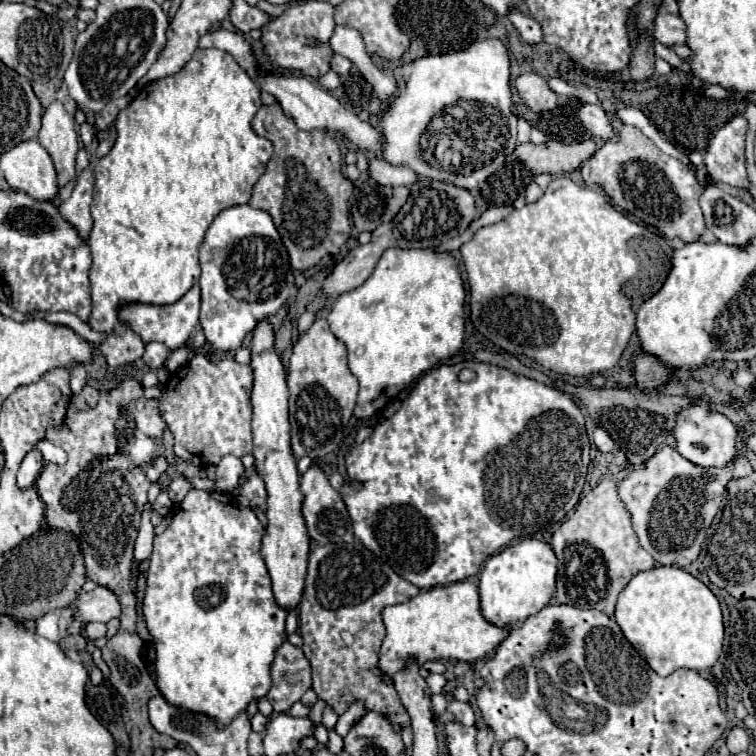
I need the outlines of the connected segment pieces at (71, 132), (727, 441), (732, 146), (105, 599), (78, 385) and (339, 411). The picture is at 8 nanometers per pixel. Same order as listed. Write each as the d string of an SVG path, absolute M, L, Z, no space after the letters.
M51 102L41 116L39 144L53 158L59 186L75 180L75 154L79 150L79 136L75 132L75 120L61 102Z
M695 398L691 402L691 406L679 414L673 434L677 440L679 454L699 466L723 466L725 462L731 462L735 456L737 428L733 426L733 422L725 414L715 412L709 406L709 402L705 402L701 398Z
M737 114L727 124L717 128L705 152L707 174L719 182L747 188L747 162L745 162L745 134L747 120Z
M97 586L93 592L81 592L71 606L75 608L73 618L83 624L109 622L121 614L117 596L103 586Z
M77 364L73 370L71 370L71 390L73 392L81 392L81 388L87 384L87 378L85 378L85 368L81 364Z
M317 318L313 326L293 344L287 384L291 390L289 422L295 458L325 458L341 444L359 390L357 378L353 378L347 368L347 350L331 334L325 318Z

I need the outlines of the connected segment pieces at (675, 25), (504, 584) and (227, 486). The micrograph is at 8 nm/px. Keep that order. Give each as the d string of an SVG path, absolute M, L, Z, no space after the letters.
M659 12L653 22L653 38L657 38L661 44L683 44L685 42L685 24L679 16Z
M525 538L513 546L507 546L501 554L487 558L479 576L479 598L483 618L499 628L521 624L527 616L537 614L549 604L555 594L555 576L557 556L553 554L547 542Z
M223 456L221 462L217 464L217 474L215 474L215 490L217 492L233 492L239 486L239 478L243 476L245 468L237 456Z

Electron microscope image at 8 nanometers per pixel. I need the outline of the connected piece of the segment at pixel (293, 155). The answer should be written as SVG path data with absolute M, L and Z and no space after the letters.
M277 104L259 108L253 130L269 138L275 150L263 176L253 186L249 204L271 214L289 252L291 266L303 272L315 266L323 256L337 254L351 236L347 202L353 194L353 184L341 172L339 144L327 130L299 130L293 120L285 118Z

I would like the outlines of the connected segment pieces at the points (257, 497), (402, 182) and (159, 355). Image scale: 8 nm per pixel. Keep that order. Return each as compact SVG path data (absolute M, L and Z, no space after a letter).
M251 474L237 490L235 490L235 496L239 500L239 504L247 506L247 508L263 508L267 506L267 492L265 492L265 484L263 484L263 478L259 474Z
M369 158L369 174L383 186L413 186L419 178L413 170L403 166L389 166L383 158Z
M151 342L151 344L147 344L147 348L145 348L143 362L145 362L145 366L149 366L151 370L157 370L157 368L161 368L161 366L165 364L167 356L169 356L169 348L167 348L165 344L161 344L161 342Z

